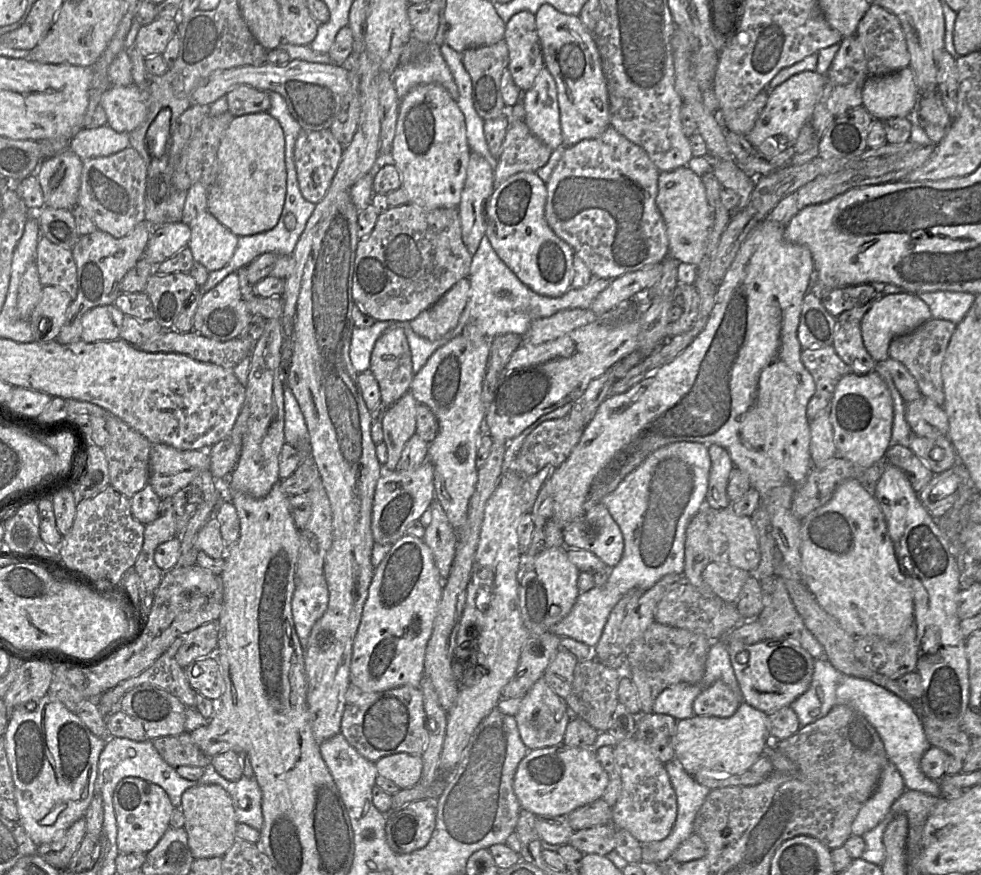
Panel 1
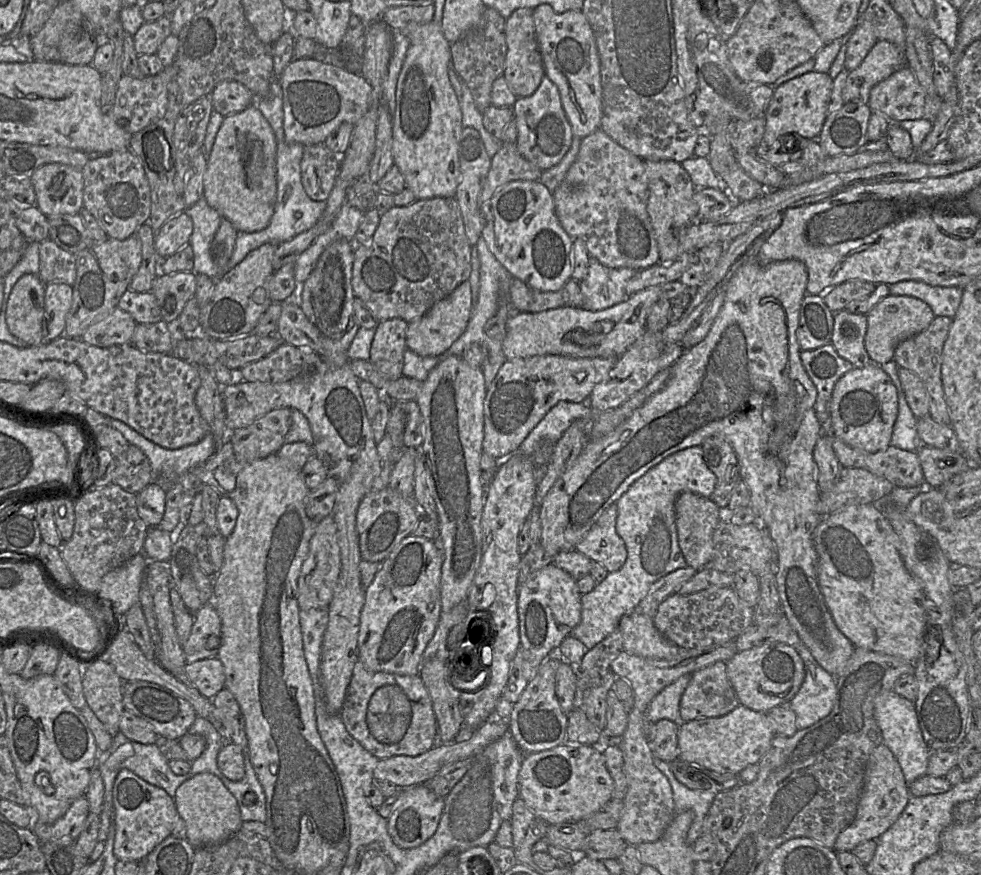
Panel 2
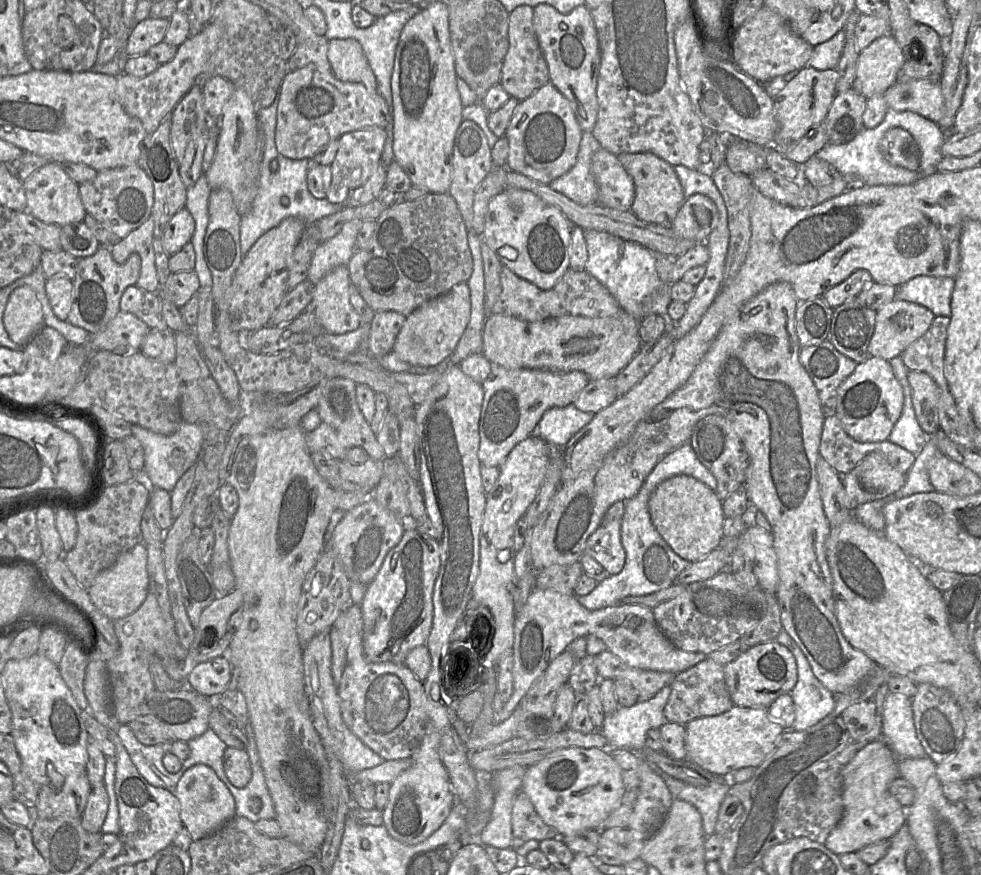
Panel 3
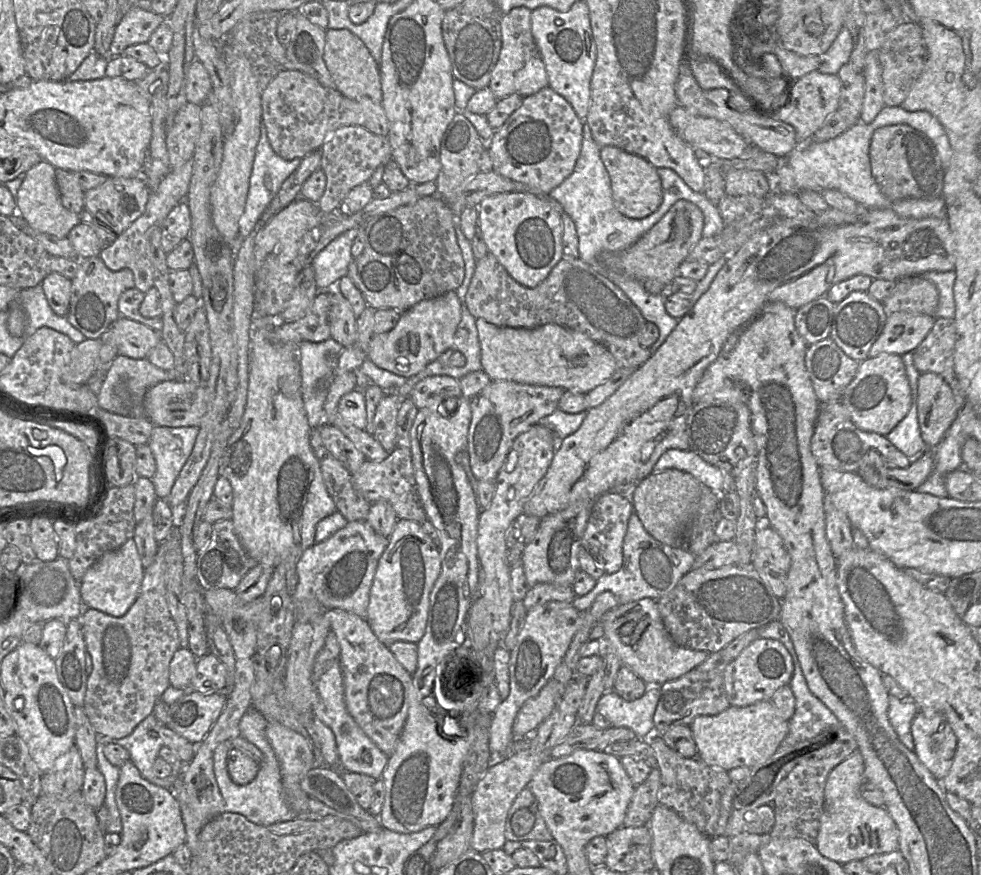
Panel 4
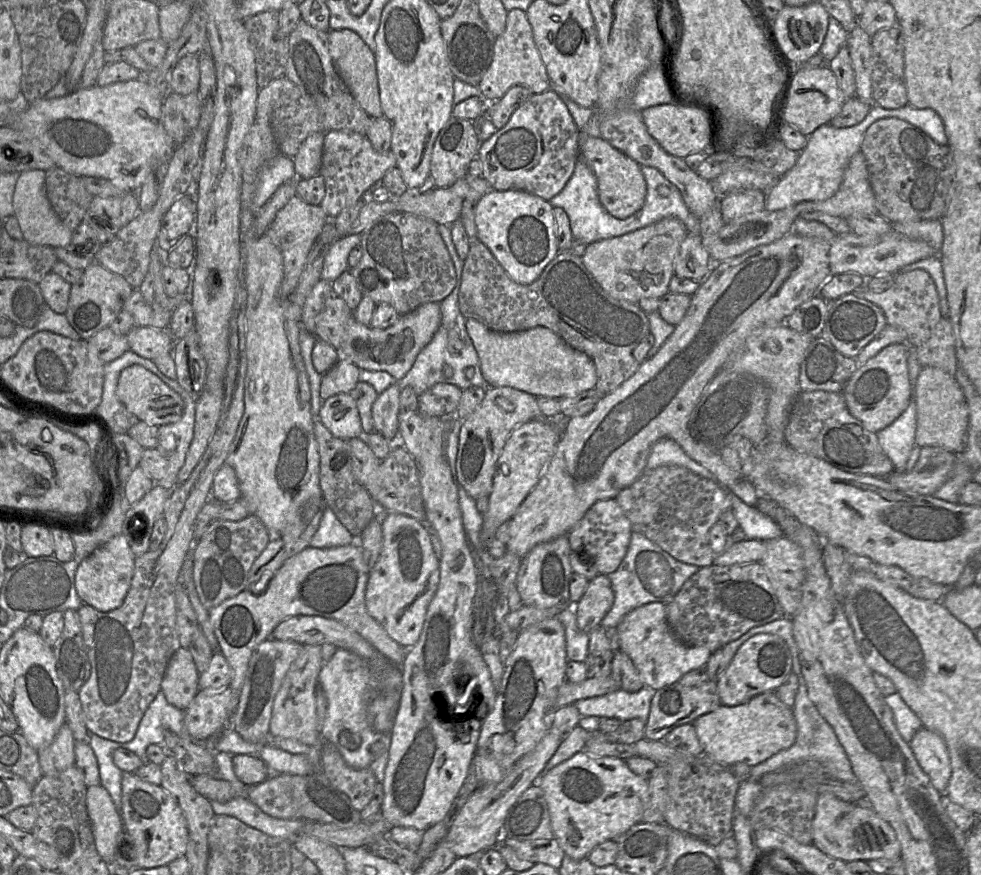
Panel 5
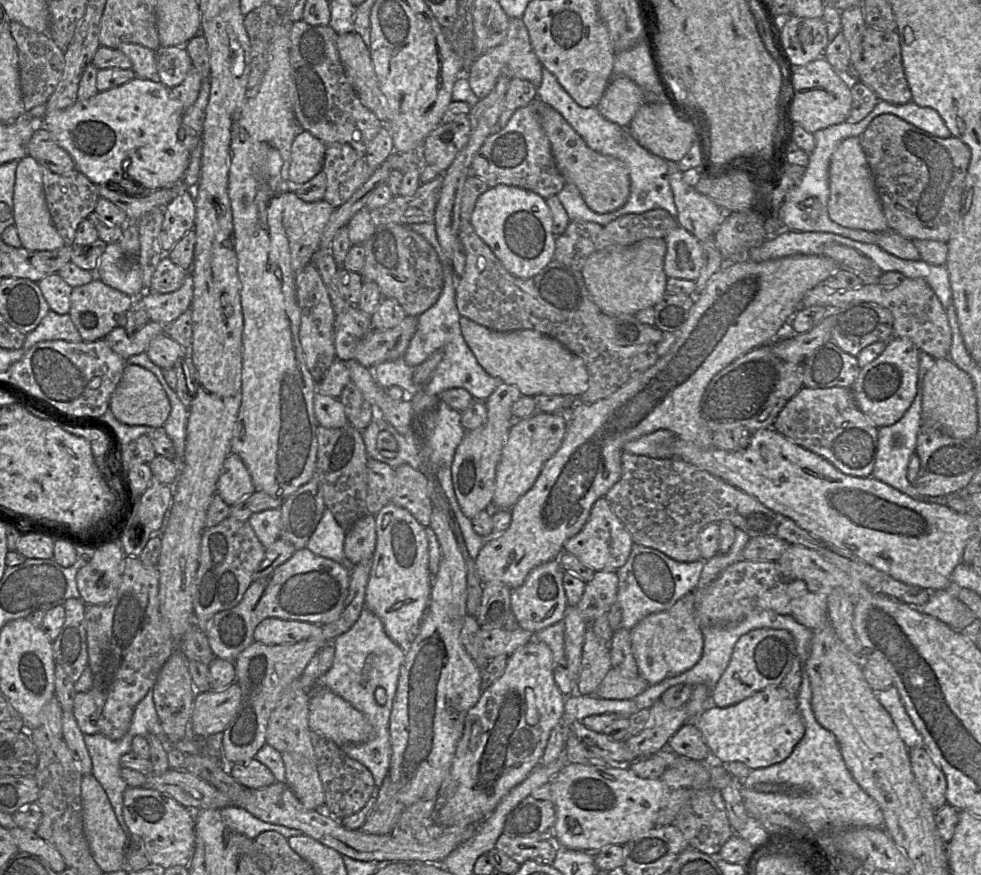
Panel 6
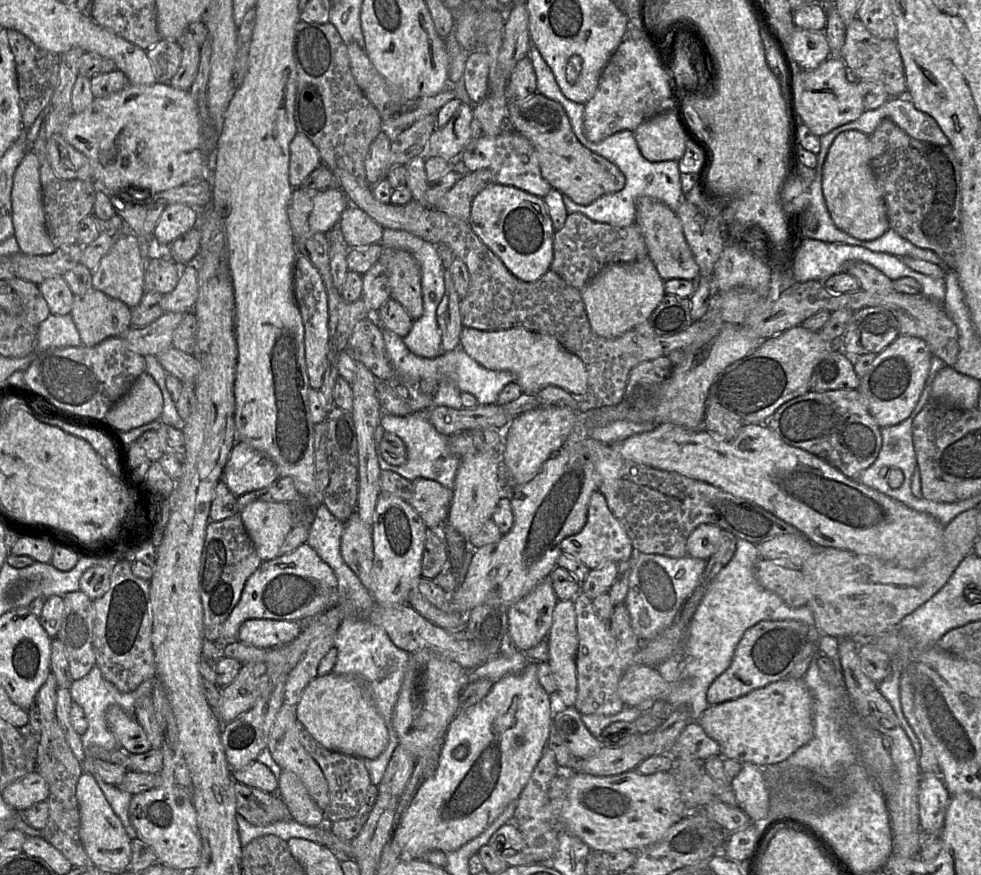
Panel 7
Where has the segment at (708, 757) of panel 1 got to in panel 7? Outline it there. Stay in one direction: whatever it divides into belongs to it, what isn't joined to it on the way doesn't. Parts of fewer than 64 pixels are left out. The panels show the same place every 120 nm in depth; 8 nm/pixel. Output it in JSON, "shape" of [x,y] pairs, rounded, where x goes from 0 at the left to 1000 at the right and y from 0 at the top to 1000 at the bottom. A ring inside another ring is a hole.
{"shape":[[[802,774],[751,799],[725,806],[710,824],[734,854],[734,864],[773,877],[803,867],[829,842],[829,797],[819,776]]]}

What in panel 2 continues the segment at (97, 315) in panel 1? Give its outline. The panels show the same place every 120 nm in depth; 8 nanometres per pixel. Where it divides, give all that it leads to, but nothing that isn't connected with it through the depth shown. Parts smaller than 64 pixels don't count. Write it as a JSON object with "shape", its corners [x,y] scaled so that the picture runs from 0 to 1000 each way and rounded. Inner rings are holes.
{"shape":[[[118,351],[106,365],[92,371],[83,387],[99,397],[134,392],[139,371],[130,357]]]}

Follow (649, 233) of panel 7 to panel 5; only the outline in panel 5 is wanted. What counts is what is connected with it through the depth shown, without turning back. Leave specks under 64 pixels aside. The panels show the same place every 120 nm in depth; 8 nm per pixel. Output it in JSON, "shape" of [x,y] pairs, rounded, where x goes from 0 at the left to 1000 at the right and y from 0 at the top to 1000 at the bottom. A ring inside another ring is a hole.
{"shape":[[[702,266],[695,277],[687,299],[687,314],[714,321],[725,309],[724,293],[717,281],[714,267]]]}

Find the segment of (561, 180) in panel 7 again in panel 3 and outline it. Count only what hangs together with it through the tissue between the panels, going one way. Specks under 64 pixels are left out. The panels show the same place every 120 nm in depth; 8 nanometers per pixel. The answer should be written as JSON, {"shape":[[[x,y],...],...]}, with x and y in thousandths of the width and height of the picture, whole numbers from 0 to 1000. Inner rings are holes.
{"shape":[[[663,174],[634,175],[629,179],[647,213],[647,225],[642,241],[657,254],[683,258],[699,229],[687,190]]]}

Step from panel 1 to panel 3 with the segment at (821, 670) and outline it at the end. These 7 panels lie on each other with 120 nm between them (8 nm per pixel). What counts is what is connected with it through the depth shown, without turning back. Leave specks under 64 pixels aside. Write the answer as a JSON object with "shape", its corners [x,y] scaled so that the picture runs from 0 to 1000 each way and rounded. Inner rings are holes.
{"shape":[[[806,729],[809,738],[812,743],[809,743],[810,754],[812,759],[812,779],[806,790],[806,795],[808,798],[810,807],[810,822],[807,830],[809,835],[819,835],[829,829],[833,827],[835,824],[844,818],[851,808],[851,794],[843,789],[830,773],[827,761],[820,750],[817,742]]]}

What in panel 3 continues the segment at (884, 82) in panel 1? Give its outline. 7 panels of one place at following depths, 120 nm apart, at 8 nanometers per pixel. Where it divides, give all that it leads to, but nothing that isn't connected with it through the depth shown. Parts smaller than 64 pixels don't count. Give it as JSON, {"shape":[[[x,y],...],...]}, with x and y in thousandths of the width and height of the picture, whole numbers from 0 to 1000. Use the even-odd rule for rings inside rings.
{"shape":[[[913,94],[900,109],[906,125],[933,128],[954,142],[962,134],[963,118],[957,94]]]}

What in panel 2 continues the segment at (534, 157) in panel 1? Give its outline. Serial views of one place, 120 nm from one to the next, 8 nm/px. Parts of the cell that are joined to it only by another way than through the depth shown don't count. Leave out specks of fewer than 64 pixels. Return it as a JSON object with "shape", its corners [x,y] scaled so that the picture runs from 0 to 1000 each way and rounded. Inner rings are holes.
{"shape":[[[526,163],[510,165],[508,175],[502,181],[502,187],[488,225],[488,233],[491,235],[511,213],[519,208],[549,207],[552,197],[531,177]]]}

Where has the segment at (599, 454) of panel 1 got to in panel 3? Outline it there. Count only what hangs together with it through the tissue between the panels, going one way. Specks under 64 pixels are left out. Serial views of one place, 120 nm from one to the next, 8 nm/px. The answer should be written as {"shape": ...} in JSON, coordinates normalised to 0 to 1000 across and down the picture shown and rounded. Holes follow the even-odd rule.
{"shape":[[[802,322],[788,323],[759,345],[738,370],[695,442],[670,462],[642,499],[610,530],[593,538],[585,549],[572,552],[542,605],[541,635],[545,653],[565,645],[581,646],[590,641],[599,614],[609,605],[621,579],[629,573],[645,569],[678,520],[703,506],[713,480],[725,473],[737,475],[753,497],[764,522],[758,555],[765,577],[775,584],[786,601],[794,659],[790,682],[797,719],[817,742],[833,777],[852,794],[869,786],[894,759],[864,735],[851,702],[848,657],[841,631],[847,601],[839,583],[832,542],[841,474],[833,445],[814,411],[818,395],[810,375],[813,346],[807,327]]]}

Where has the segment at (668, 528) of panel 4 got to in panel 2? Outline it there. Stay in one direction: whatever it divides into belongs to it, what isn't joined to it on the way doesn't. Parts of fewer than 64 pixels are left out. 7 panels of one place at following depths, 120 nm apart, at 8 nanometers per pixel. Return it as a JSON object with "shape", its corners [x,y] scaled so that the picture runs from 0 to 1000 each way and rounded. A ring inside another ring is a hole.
{"shape":[[[706,562],[694,563],[688,573],[688,593],[692,624],[701,647],[713,653],[723,648],[727,634],[727,613],[733,597],[740,591],[725,569]]]}

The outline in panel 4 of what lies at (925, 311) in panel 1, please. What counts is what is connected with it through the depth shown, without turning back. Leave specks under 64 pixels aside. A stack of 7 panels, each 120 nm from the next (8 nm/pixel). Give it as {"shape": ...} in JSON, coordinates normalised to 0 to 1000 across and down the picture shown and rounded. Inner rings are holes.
{"shape":[[[911,357],[904,360],[901,375],[886,400],[885,408],[898,403],[919,406],[930,402],[951,374],[954,361]]]}

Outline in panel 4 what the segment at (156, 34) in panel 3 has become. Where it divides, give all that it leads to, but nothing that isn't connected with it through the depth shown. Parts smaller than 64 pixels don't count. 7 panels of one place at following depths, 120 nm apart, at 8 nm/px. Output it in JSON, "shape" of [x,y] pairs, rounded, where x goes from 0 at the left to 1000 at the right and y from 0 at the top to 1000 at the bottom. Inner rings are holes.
{"shape":[[[135,6],[117,32],[111,64],[121,64],[131,53],[150,49],[156,37],[168,24],[168,19],[155,11]]]}

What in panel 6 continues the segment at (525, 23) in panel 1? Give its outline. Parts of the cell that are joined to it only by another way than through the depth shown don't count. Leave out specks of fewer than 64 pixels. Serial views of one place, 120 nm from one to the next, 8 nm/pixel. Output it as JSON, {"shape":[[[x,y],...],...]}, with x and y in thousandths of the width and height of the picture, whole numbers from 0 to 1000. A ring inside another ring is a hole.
{"shape":[[[523,21],[520,22],[515,46],[487,65],[474,86],[483,107],[491,114],[502,104],[510,86],[534,90],[541,94],[545,99],[549,99],[552,93],[552,79],[554,75],[541,53],[539,38],[532,21]]]}

